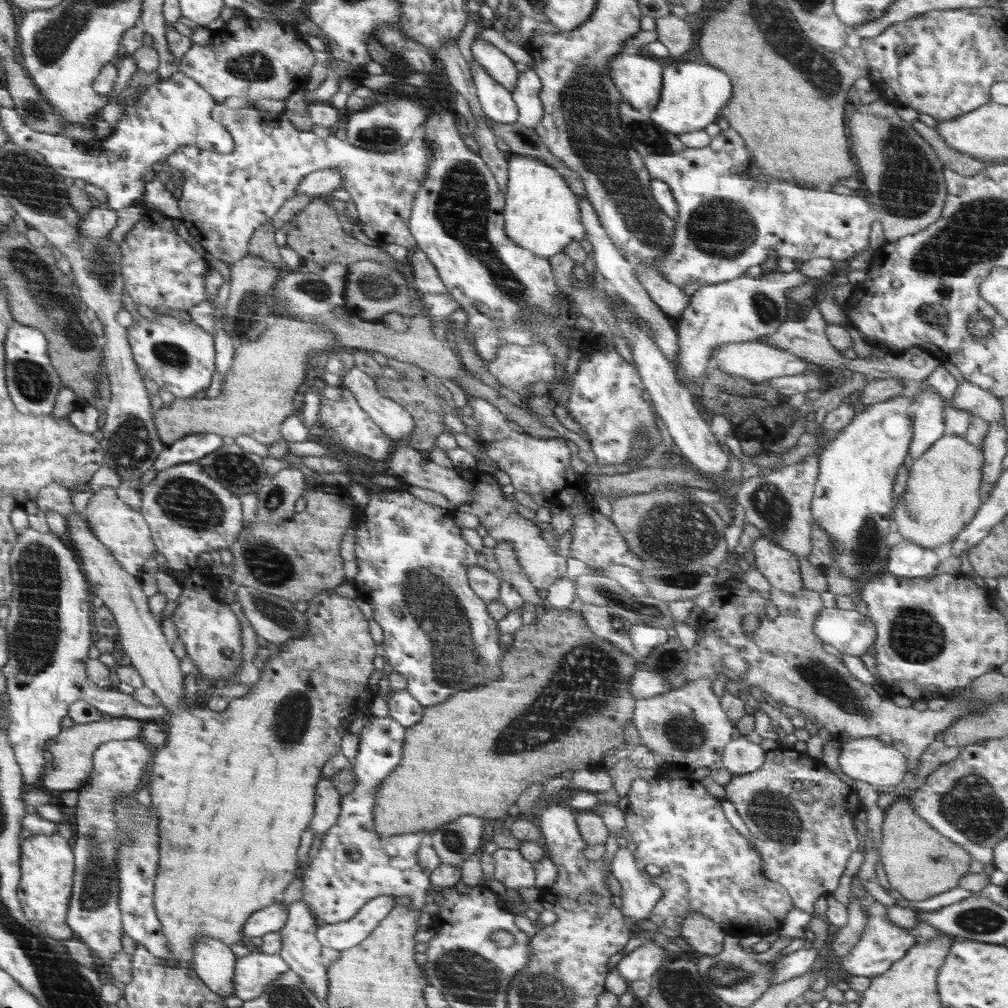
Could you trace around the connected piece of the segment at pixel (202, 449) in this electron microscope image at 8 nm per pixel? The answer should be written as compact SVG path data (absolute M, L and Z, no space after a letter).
M214 433L188 435L179 441L165 445L164 450L156 457L153 468L160 472L180 463L199 462L207 454L222 448L222 437Z

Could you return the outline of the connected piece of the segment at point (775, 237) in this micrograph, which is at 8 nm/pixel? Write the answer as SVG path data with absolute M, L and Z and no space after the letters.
M728 128L721 131L716 139L711 139L710 144L704 148L692 149L686 148L682 152L674 154L649 154L648 156L642 156L643 161L646 163L647 171L651 175L651 178L658 179L668 183L673 195L676 198L677 205L679 206L679 214L674 219L675 234L673 234L673 240L671 241L671 247L667 250L665 256L659 256L654 258L656 272L660 273L668 282L675 283L676 286L684 288L688 282L699 282L702 285L713 285L716 283L726 282L730 279L740 278L746 275L745 272L751 266L761 265L770 252L776 252L776 256L786 257L791 259L801 259L802 262L813 258L830 258L840 263L846 263L850 258L854 258L856 254L869 246L869 234L870 226L872 222L877 219L877 214L870 202L864 201L862 197L842 195L828 189L808 189L802 188L794 183L783 181L777 178L772 178L769 174L764 174L756 168L752 163L750 157L750 151L746 148L744 140L733 129Z

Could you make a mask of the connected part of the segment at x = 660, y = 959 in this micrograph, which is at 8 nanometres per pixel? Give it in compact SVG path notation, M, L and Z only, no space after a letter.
M652 941L624 955L615 968L627 984L639 980L650 980L651 976L666 964L665 957L665 949L656 941Z

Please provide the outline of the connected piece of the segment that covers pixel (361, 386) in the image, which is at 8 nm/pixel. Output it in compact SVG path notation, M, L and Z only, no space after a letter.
M357 367L342 373L342 385L348 389L360 407L394 441L405 444L407 436L415 428L415 420L399 403L381 395L376 387L376 379L361 372Z

